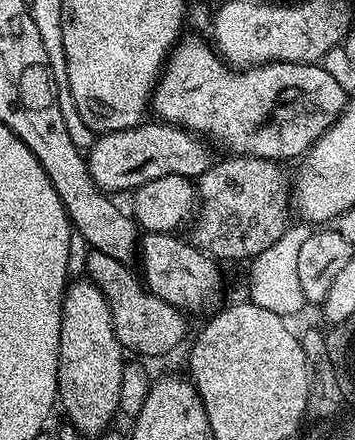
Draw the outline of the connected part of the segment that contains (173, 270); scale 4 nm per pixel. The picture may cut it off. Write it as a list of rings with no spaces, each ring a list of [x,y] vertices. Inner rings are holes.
[[[147,233],[141,239],[141,263],[143,259],[143,273],[141,279],[147,291],[156,295],[161,301],[173,305],[179,311],[191,313],[191,311],[207,311],[211,313],[220,306],[219,294],[223,291],[223,275],[219,272],[220,264],[215,259],[200,251],[186,238],[178,239],[175,233]]]

